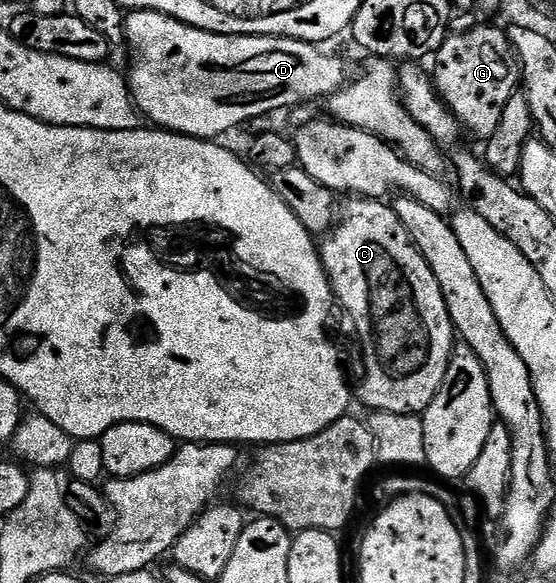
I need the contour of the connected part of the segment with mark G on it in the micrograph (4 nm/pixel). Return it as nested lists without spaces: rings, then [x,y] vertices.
[[[479,24],[461,34],[449,33],[436,51],[434,61],[436,92],[457,122],[479,140],[494,136],[494,128],[498,128],[498,120],[502,120],[502,112],[506,112],[506,103],[522,82],[520,63],[508,38],[508,30]]]

